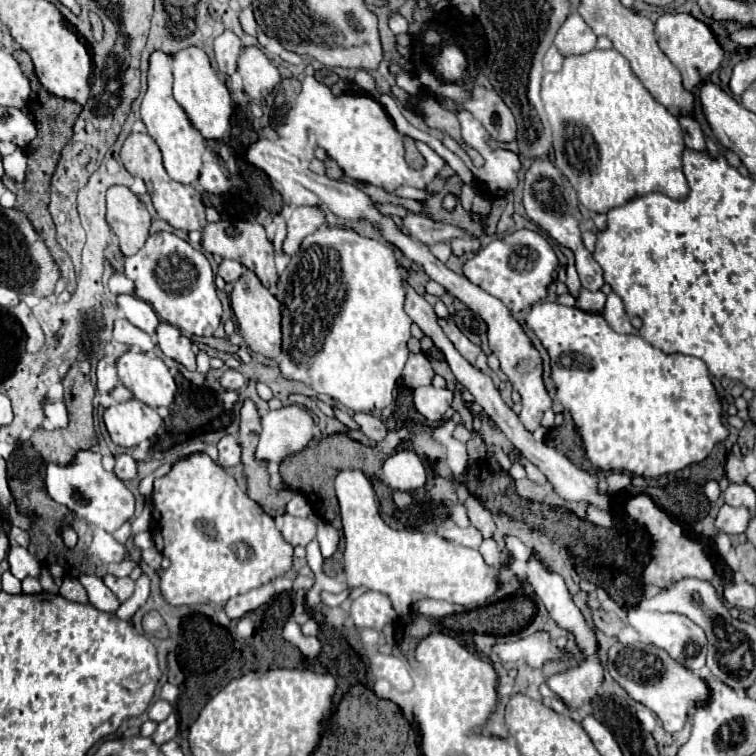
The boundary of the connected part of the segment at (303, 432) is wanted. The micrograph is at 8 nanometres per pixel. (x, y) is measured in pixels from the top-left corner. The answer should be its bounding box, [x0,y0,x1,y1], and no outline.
[255,406,313,462]

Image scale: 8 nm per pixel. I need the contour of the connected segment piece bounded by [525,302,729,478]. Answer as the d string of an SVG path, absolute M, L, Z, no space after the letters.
M539 302L533 304L525 324L529 330L533 330L533 334L541 340L541 344L545 346L545 350L549 352L551 358L551 380L557 388L557 400L563 404L563 408L567 408L573 416L573 422L577 426L577 434L581 438L581 444L585 448L585 454L589 458L589 462L601 470L617 470L617 472L629 472L633 476L643 476L643 478L659 478L665 474L673 474L683 470L689 464L697 464L703 462L711 450L715 448L717 442L725 440L729 436L729 428L723 424L723 416L721 416L721 400L717 396L717 390L709 378L709 370L705 366L705 362L701 362L699 358L693 356L683 356L683 354L663 354L661 350L657 350L655 346L651 346L649 342L645 342L641 336L637 334L617 334L609 328L609 324L605 322L603 316L599 314L591 314L591 312L583 312L579 308L569 308L569 306L561 306L557 302Z

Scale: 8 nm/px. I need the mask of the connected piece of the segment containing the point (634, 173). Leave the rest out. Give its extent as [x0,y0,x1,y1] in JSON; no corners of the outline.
[541,50,689,214]

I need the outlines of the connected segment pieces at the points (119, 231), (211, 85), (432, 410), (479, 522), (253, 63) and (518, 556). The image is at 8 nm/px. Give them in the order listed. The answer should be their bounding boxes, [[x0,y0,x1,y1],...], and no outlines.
[[107,186,151,256],[173,46,233,144],[413,386,453,422],[465,496,495,538],[237,46,281,100],[505,536,533,562]]

